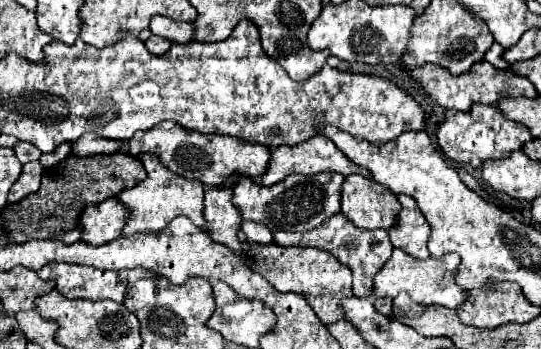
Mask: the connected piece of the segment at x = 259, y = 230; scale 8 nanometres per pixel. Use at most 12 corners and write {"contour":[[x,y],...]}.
{"contour":[[251,221],[241,223],[249,243],[270,244],[273,233]]}

